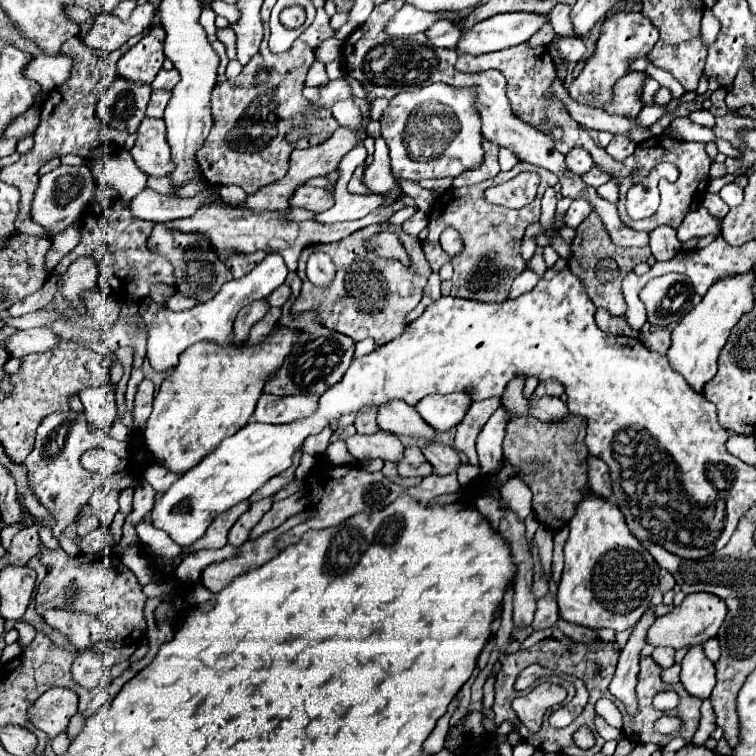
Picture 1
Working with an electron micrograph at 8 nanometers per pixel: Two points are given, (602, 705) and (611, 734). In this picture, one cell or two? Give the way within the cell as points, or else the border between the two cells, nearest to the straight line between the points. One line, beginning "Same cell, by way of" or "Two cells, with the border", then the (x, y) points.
Two cells, with the border (597, 715), (601, 716), (601, 718), (604, 718), (611, 726), (614, 726), (618, 729), (622, 729)

